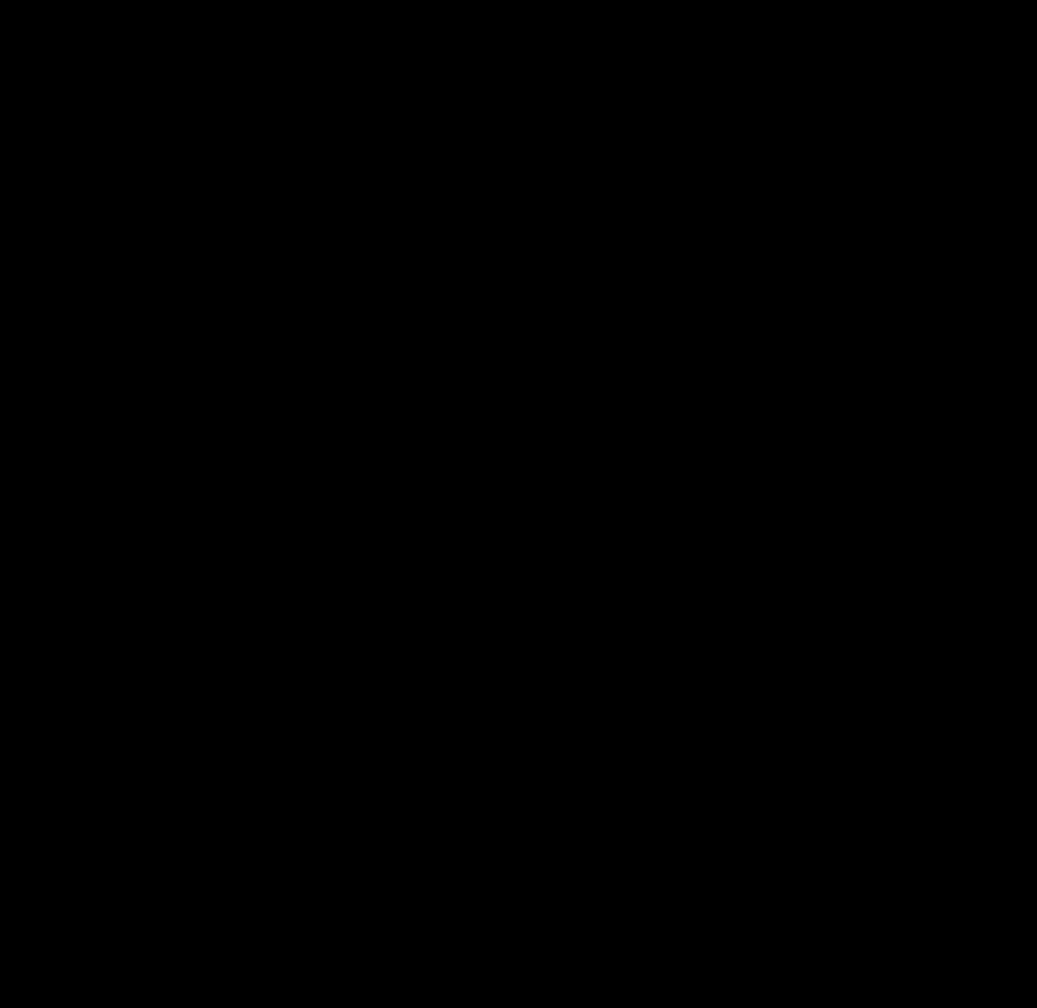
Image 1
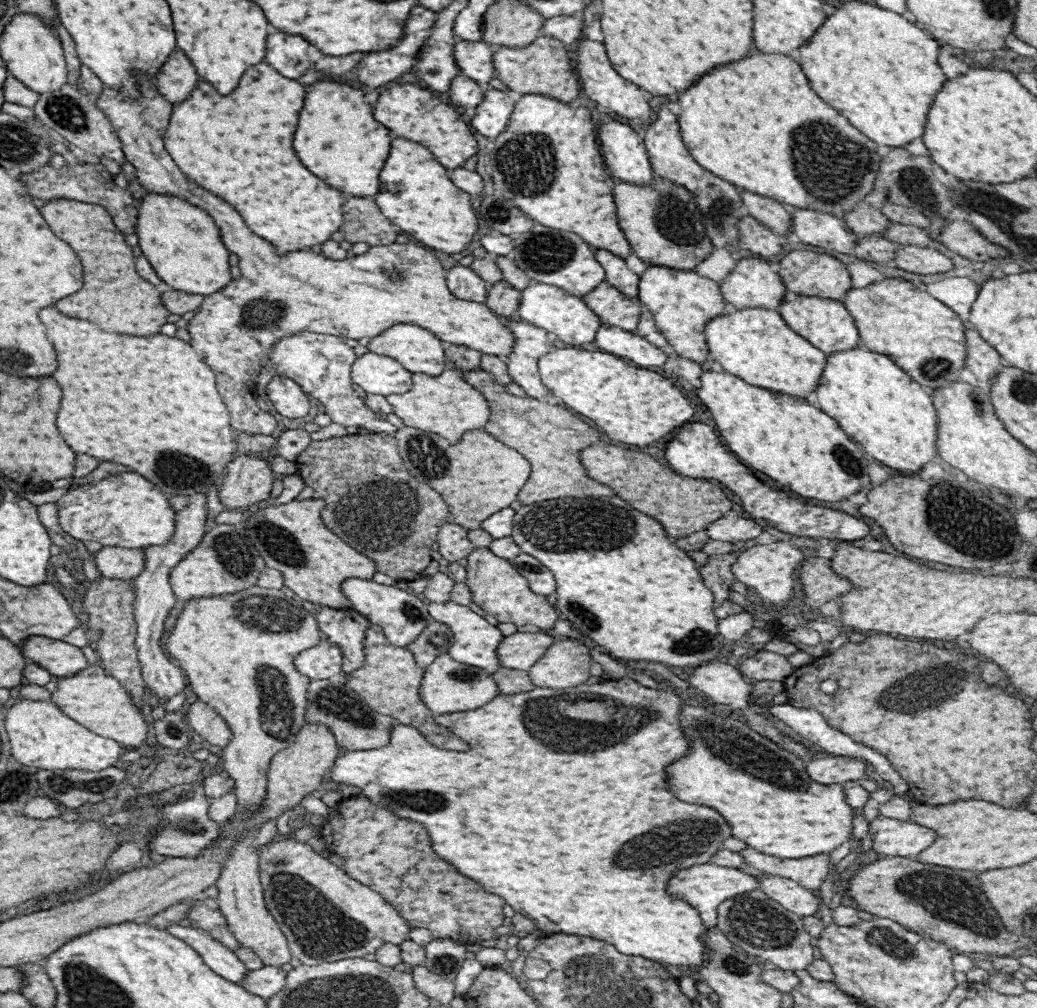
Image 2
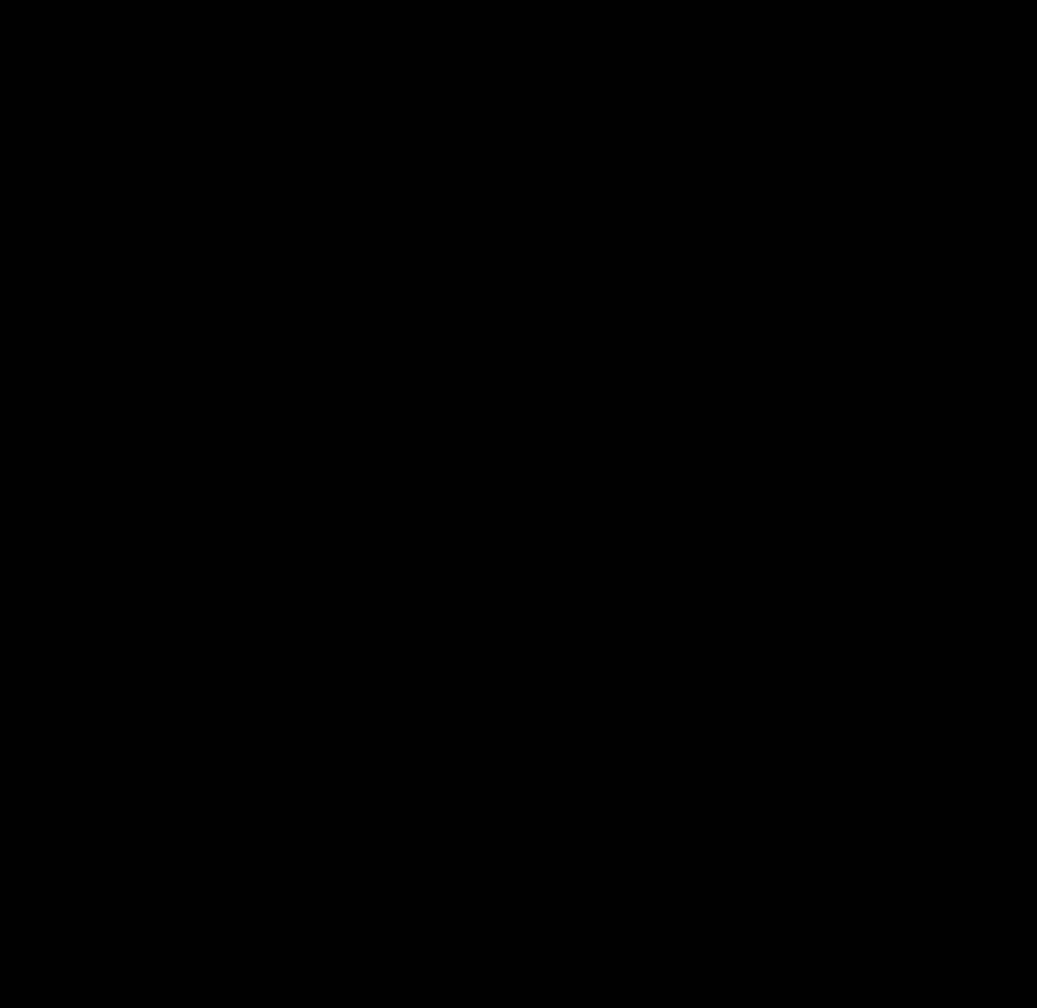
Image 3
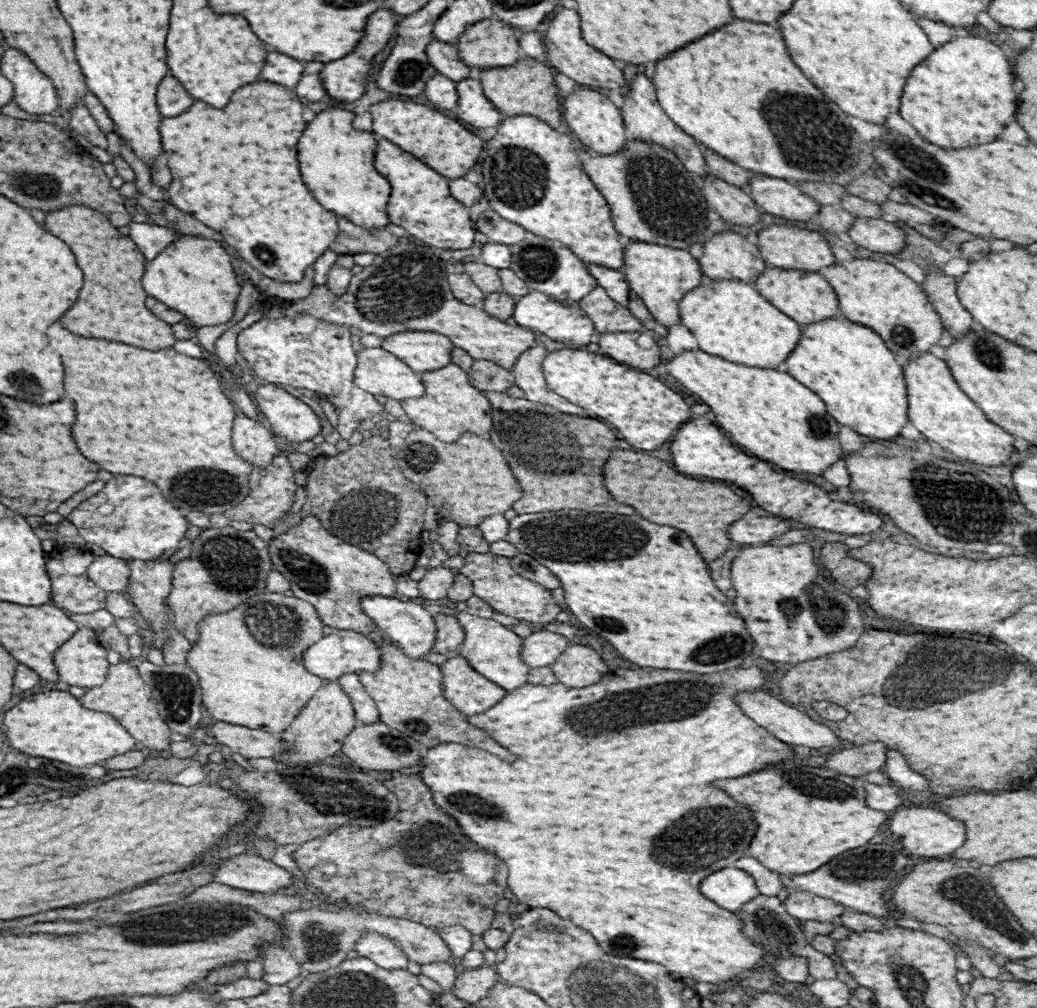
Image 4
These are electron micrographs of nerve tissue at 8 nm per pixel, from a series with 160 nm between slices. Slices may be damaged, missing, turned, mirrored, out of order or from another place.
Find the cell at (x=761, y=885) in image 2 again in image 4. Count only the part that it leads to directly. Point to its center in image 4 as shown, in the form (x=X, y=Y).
(x=801, y=906)

